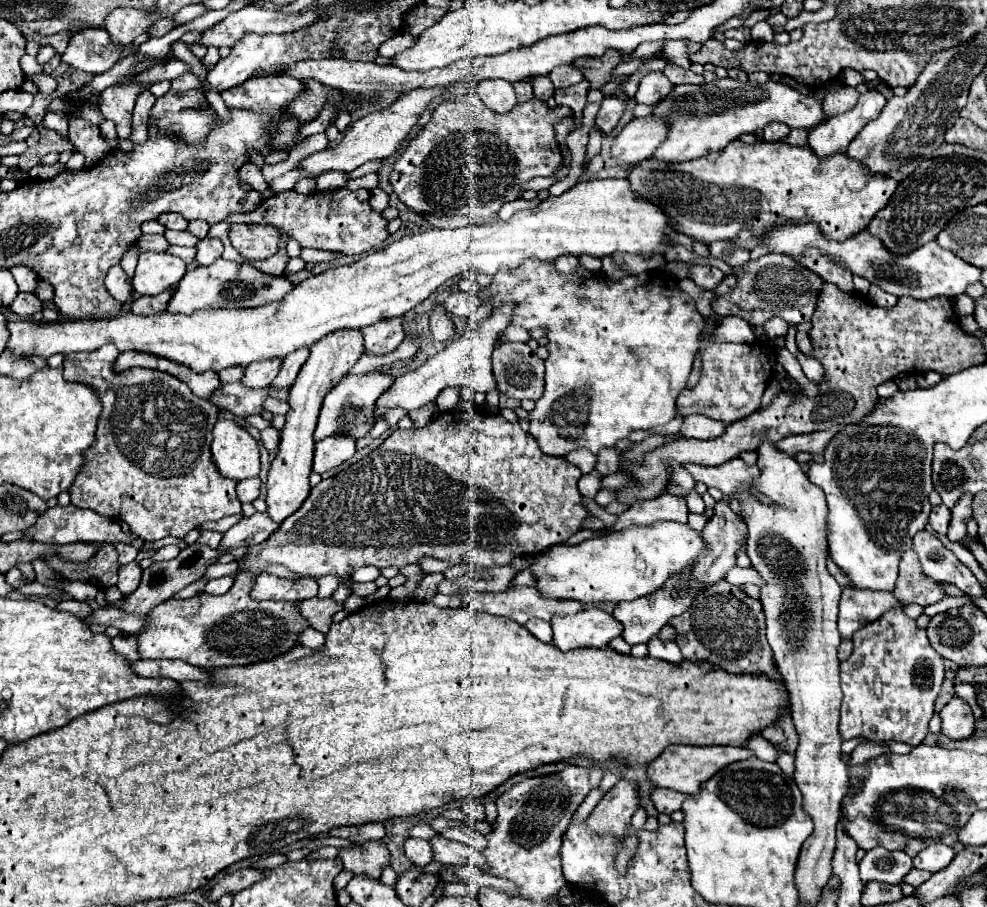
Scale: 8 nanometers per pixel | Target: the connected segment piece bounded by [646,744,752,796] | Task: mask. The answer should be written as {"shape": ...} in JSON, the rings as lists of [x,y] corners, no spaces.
{"shape":[[[668,746],[656,760],[652,760],[648,764],[648,780],[654,786],[662,786],[662,788],[670,788],[682,794],[698,794],[700,784],[706,782],[708,778],[712,778],[712,774],[716,774],[720,768],[738,762],[738,760],[746,760],[752,754],[752,750],[748,748],[734,748],[734,746]]]}

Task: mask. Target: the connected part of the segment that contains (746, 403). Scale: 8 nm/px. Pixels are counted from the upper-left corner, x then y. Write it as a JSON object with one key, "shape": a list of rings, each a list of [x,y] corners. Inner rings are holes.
{"shape":[[[712,342],[702,354],[702,376],[696,388],[684,388],[678,396],[678,414],[704,414],[712,420],[732,424],[758,410],[766,380],[772,376],[776,364],[774,352],[768,346],[758,344],[718,344]]]}

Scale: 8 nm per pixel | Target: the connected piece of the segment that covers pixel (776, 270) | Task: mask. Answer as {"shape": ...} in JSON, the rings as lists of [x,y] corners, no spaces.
{"shape":[[[768,254],[758,260],[748,260],[744,266],[732,268],[732,272],[736,276],[736,288],[732,294],[716,298],[716,312],[720,312],[720,316],[738,316],[746,320],[758,340],[762,340],[762,326],[774,316],[780,316],[788,324],[810,320],[816,308],[816,296],[824,284],[820,276],[808,272],[808,268],[784,254]]]}

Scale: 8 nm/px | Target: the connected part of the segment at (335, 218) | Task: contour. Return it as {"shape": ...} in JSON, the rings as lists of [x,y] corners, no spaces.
{"shape":[[[338,188],[332,192],[314,192],[314,194],[298,194],[294,190],[282,192],[282,194],[276,194],[268,200],[264,200],[260,204],[260,208],[256,208],[254,212],[232,214],[224,222],[210,226],[208,236],[220,238],[224,244],[222,256],[226,260],[244,262],[244,258],[234,250],[234,246],[230,246],[230,240],[228,240],[228,230],[232,224],[263,224],[278,228],[278,232],[280,232],[278,252],[268,260],[254,260],[252,262],[254,268],[262,270],[264,274],[272,274],[272,276],[282,276],[286,270],[286,262],[288,262],[286,240],[288,238],[296,238],[302,246],[308,246],[308,248],[354,256],[354,254],[370,252],[374,246],[378,246],[380,242],[384,242],[390,236],[386,230],[388,220],[382,218],[378,212],[374,212],[370,206],[370,192],[368,190],[354,190],[352,192],[352,190],[344,190],[344,188]]]}

